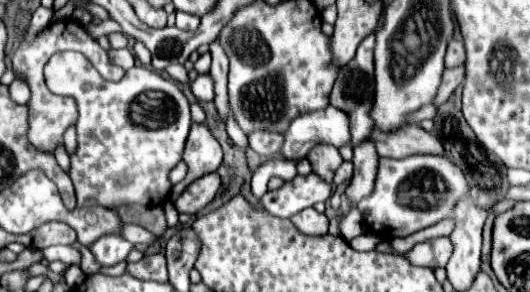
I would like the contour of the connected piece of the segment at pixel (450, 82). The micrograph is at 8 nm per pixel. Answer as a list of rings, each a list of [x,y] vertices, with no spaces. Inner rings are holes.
[[[454,67],[454,69],[444,69],[442,73],[442,83],[440,89],[432,101],[434,107],[440,107],[444,101],[448,101],[448,97],[454,93],[454,89],[462,83],[464,79],[464,67]]]

